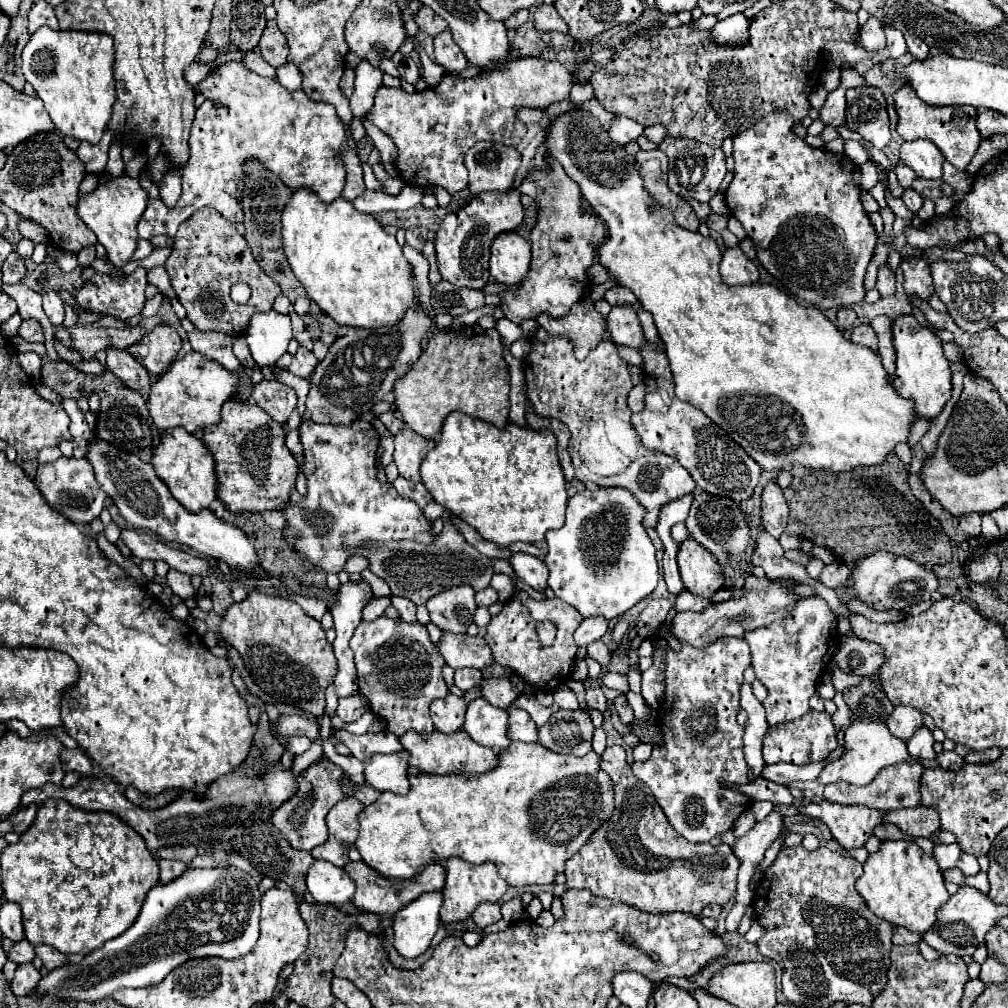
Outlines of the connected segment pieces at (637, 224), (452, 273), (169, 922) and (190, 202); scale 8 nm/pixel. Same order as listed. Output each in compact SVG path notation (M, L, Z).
M571 109L569 113L565 113L563 117L559 117L557 121L551 123L549 127L549 135L547 135L547 155L557 159L565 173L579 183L581 191L583 191L583 199L587 199L591 203L591 207L597 211L597 215L607 223L607 241L601 245L599 249L599 261L609 269L609 275L615 277L619 281L619 285L629 287L637 299L641 301L641 305L653 315L657 331L665 343L665 353L671 361L671 371L673 371L673 379L675 379L675 393L679 399L695 405L697 409L701 409L707 417L711 417L723 431L727 431L727 435L731 439L735 439L745 451L747 455L759 463L761 469L789 469L789 465L803 465L803 467L811 467L811 469L831 469L835 473L839 471L849 471L857 465L879 465L885 461L885 457L889 453L895 453L895 447L899 443L909 443L909 435L911 435L911 427L917 419L917 413L913 409L913 401L903 399L895 387L893 381L889 379L889 373L885 371L883 363L881 363L881 355L873 349L861 347L861 345L853 345L851 341L847 341L843 337L843 333L815 307L801 307L795 299L791 299L789 295L785 295L781 289L777 289L775 285L763 285L763 283L755 283L755 285L745 285L745 287L729 287L721 281L719 277L719 269L717 269L717 259L721 257L721 251L717 247L717 241L711 237L705 237L701 233L693 233L687 229L681 229L679 225L675 225L675 219L671 215L671 211L667 209L657 209L655 213L651 213L647 209L647 205L651 205L653 201L649 199L645 187L643 187L643 179L639 177L637 169L635 169L635 157L633 155L625 155L623 147L617 147L617 143L609 143L609 135L605 135L605 127L585 109Z
M519 189L475 195L465 207L449 213L437 229L435 249L439 273L455 287L485 287L489 281L489 247L503 231L515 231L523 221Z
M213 867L213 869L187 869L183 875L179 875L177 879L165 883L165 885L155 885L147 897L145 897L145 903L141 907L141 913L137 917L137 921L129 927L129 931L125 931L125 935L119 935L117 939L111 939L109 943L105 943L101 949L97 951L91 951L89 955L85 955L85 959L81 963L65 963L53 971L47 973L47 977L41 977L39 985L35 987L33 995L37 995L39 999L39 1005L55 1005L55 1003L67 1003L67 1001L87 1001L87 1003L95 1003L95 1001L101 1001L105 997L111 997L117 989L125 989L125 987L151 987L155 983L161 983L175 967L179 967L181 963L185 963L187 959L193 959L193 957L225 957L225 959L239 959L239 957L245 957L253 947L255 943L259 941L259 913L261 913L261 893L259 893L259 887L255 883L255 879L251 875L247 875L245 871L237 869L237 867Z
M229 61L215 69L207 79L199 83L201 93L205 95L205 103L197 109L191 137L189 137L189 161L183 167L183 193L179 203L173 209L165 209L161 201L149 201L147 209L137 223L137 233L141 239L151 239L155 235L175 237L179 223L183 223L191 213L213 207L229 221L243 221L241 207L239 207L239 191L241 191L241 163L243 157L257 157L261 159L269 171L273 171L287 187L299 189L309 187L319 195L323 203L331 203L337 199L345 187L345 161L341 157L343 141L345 141L345 125L337 119L333 105L323 101L311 101L303 91L285 91L277 79L265 79L251 71L247 71L241 63Z

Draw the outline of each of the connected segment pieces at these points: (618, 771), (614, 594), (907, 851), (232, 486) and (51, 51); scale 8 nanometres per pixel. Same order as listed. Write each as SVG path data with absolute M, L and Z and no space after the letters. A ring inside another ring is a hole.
M621 745L603 751L601 767L615 783L615 813L565 863L567 889L589 889L597 897L621 901L649 913L681 911L701 915L701 909L709 903L725 905L735 893L735 872L738 875L740 866L731 847L725 843L717 847L689 843L677 835L649 787L633 775Z
M601 487L597 491L585 489L575 493L567 503L567 519L561 529L547 531L545 539L549 545L545 565L549 569L549 587L553 589L555 597L575 607L583 617L605 617L615 619L631 609L637 601L645 599L657 587L659 567L655 559L655 547L643 527L645 507L637 503L633 493L625 491L623 487Z
M885 841L877 853L869 855L863 869L863 875L857 879L857 891L865 899L867 907L891 925L905 927L919 935L933 927L937 911L949 899L937 861L925 855L911 841Z
M227 399L221 421L203 429L203 441L217 463L217 497L229 511L281 509L295 487L297 461L285 445L285 431L253 401Z
M41 27L23 49L23 75L45 103L55 129L81 141L99 143L115 103L113 37L87 31L53 31Z

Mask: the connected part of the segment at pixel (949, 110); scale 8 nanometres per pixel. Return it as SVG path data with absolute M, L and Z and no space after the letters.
M903 85L893 95L893 99L895 99L897 115L899 115L897 133L905 141L929 139L941 149L941 153L945 155L945 159L951 165L955 165L957 169L967 167L967 163L971 161L971 157L975 155L975 151L981 143L981 135L975 127L975 121L977 121L977 109L975 107L929 107L917 99L915 91L909 85Z

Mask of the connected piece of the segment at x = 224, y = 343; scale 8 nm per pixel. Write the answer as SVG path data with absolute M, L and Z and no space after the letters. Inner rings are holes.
M195 329L189 333L189 343L193 351L219 361L229 371L237 371L241 367L241 363L231 351L231 337L227 337L225 333Z

